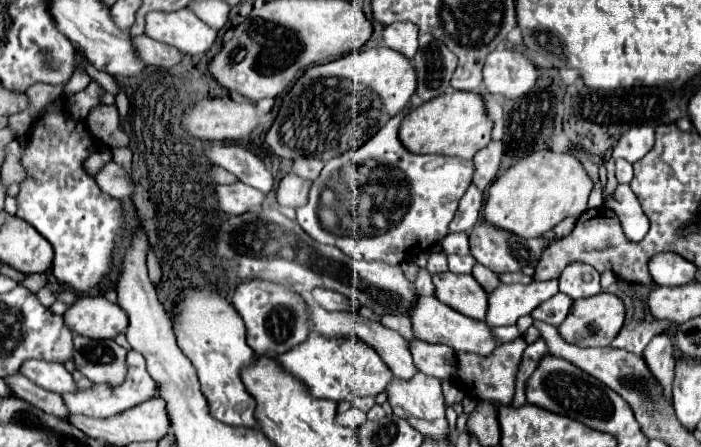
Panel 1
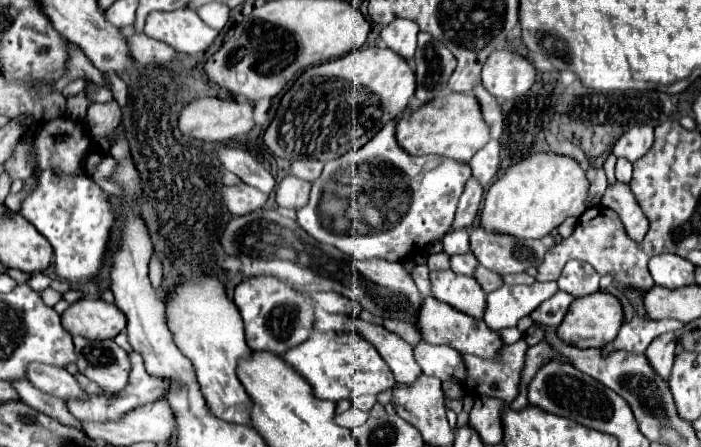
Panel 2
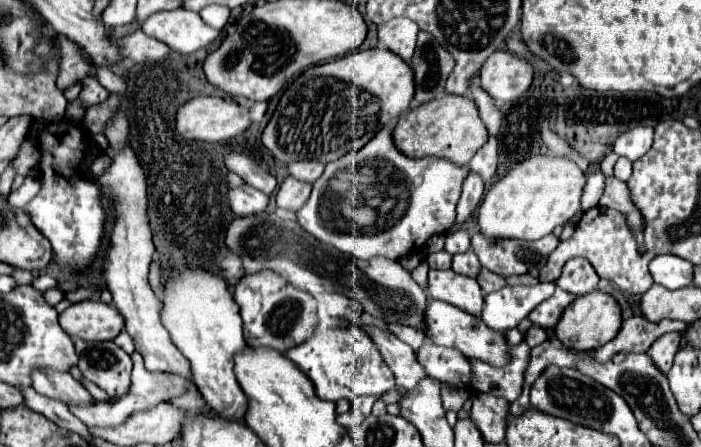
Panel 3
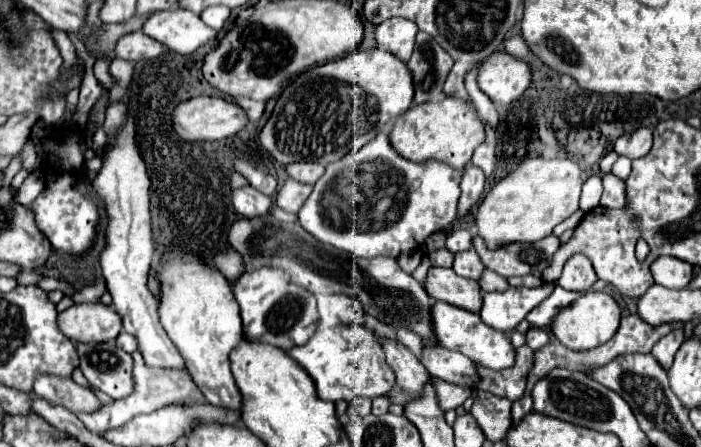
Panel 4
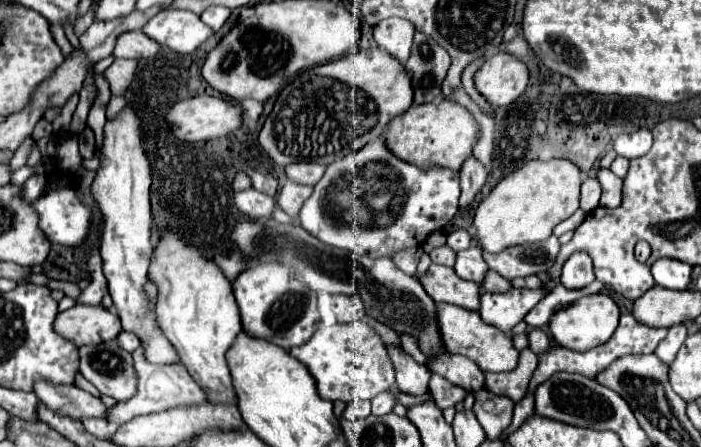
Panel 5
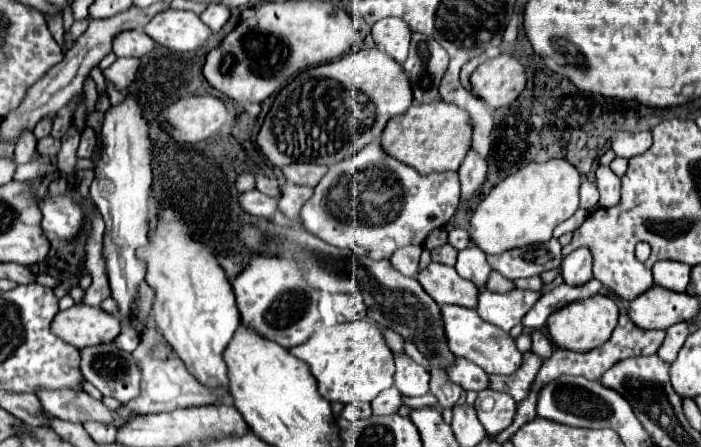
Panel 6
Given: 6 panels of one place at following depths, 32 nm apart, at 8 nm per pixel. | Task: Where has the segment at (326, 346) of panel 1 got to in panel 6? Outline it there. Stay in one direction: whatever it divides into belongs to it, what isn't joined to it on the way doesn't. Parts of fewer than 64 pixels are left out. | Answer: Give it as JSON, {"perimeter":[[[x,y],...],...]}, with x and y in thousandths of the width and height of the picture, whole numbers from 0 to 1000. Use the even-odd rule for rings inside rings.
{"perimeter":[[[514,716],[459,734],[439,765],[417,779],[414,792],[442,819],[445,841],[454,850],[456,886],[471,899],[531,899],[545,872],[562,859],[559,787],[531,720]]]}

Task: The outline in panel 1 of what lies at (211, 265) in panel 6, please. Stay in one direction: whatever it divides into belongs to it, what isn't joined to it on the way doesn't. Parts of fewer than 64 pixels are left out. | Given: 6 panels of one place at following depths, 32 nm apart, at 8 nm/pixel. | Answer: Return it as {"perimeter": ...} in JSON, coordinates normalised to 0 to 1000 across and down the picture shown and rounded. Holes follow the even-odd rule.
{"perimeter":[[[262,649],[262,685],[251,694],[245,720],[254,774],[280,823],[300,926],[325,953],[371,957],[362,931],[365,895],[351,877],[342,846],[342,832],[365,810],[365,792],[351,770],[348,716],[331,694],[331,680],[308,649]]]}

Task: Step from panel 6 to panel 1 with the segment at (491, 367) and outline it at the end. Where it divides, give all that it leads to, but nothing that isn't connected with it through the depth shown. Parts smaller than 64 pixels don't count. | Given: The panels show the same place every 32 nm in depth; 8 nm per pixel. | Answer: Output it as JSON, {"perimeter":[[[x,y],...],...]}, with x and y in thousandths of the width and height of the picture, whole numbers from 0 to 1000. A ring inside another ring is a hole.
{"perimeter":[[[593,662],[593,676],[588,680],[582,711],[588,720],[588,743],[596,761],[605,765],[616,765],[616,770],[636,770],[648,783],[659,783],[659,787],[676,787],[685,796],[696,796],[705,779],[708,779],[708,761],[699,743],[699,734],[690,720],[673,716],[650,694],[645,694],[642,685],[631,680],[622,662]]]}

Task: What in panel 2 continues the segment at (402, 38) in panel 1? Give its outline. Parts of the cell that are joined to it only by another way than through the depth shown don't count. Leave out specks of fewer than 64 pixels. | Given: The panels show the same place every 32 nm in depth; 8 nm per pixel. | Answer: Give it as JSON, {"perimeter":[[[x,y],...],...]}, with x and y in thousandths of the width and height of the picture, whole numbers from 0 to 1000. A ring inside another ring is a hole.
{"perimeter":[[[562,45],[553,58],[545,58],[545,76],[542,76],[545,98],[568,116],[579,134],[591,130],[593,81],[596,81],[596,58],[582,45]]]}

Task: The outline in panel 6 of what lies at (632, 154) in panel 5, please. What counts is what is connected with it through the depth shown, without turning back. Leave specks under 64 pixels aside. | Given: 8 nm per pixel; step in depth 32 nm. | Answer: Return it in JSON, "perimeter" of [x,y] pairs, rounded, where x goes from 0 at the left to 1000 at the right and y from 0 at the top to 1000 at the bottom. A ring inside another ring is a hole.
{"perimeter":[[[884,295],[879,304],[879,313],[873,313],[873,336],[879,340],[879,349],[887,353],[904,353],[919,345],[924,331],[930,327],[930,300],[927,295]]]}

